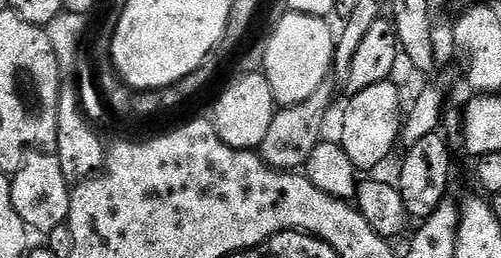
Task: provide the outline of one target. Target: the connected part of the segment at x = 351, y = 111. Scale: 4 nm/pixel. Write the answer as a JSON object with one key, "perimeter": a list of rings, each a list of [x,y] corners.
{"perimeter":[[[387,79],[378,82],[378,86],[369,86],[367,90],[351,97],[344,108],[344,121],[340,124],[338,143],[346,150],[346,154],[350,154],[350,162],[354,162],[358,170],[378,167],[391,154],[392,147],[397,147],[402,127],[402,108],[400,112],[400,92],[392,83],[391,79]]]}

